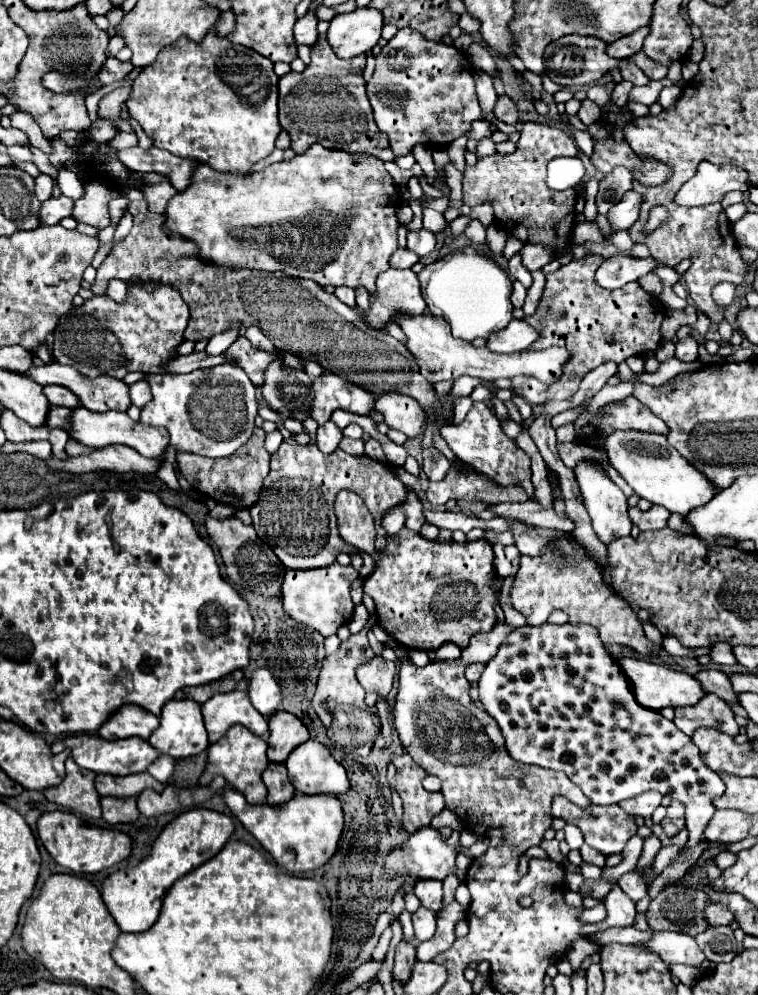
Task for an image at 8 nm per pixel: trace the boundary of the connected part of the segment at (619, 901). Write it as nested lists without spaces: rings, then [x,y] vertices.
[[[615,884],[609,894],[605,896],[605,908],[607,908],[607,918],[601,923],[587,923],[581,930],[582,935],[589,935],[599,931],[607,930],[611,926],[633,926],[635,922],[635,902]]]

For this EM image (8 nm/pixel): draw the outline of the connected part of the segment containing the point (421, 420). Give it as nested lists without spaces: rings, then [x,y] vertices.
[[[389,392],[385,396],[377,398],[377,412],[385,416],[385,422],[407,434],[409,438],[415,438],[425,428],[425,412],[417,400],[411,396],[403,396],[397,392]]]

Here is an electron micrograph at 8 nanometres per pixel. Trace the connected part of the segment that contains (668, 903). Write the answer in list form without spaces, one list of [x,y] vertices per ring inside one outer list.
[[[667,886],[657,898],[651,898],[645,916],[651,930],[671,930],[697,936],[709,928],[703,918],[703,908],[707,904],[709,898],[701,890]]]

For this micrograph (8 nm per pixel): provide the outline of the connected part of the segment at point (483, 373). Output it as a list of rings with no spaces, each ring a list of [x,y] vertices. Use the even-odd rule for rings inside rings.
[[[433,314],[399,316],[397,324],[403,328],[403,332],[409,338],[407,348],[413,352],[417,364],[421,364],[421,374],[433,384],[441,380],[455,380],[465,374],[487,382],[525,374],[525,376],[535,376],[543,384],[553,384],[559,380],[563,366],[571,360],[571,354],[559,346],[551,346],[545,350],[521,350],[513,354],[499,354],[499,352],[491,352],[489,348],[475,348],[471,342],[453,338],[453,334],[449,332],[449,324],[445,324],[445,320]]]

